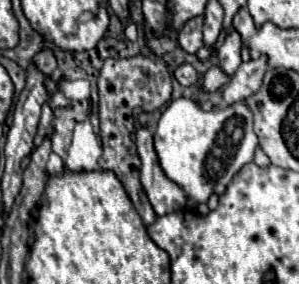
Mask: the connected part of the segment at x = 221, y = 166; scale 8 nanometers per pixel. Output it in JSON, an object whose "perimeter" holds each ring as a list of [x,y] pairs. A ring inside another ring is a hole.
{"perimeter":[[[179,97],[165,109],[165,113],[161,115],[157,129],[155,129],[155,151],[157,151],[161,169],[165,171],[165,175],[171,181],[175,181],[189,195],[189,203],[187,203],[189,207],[195,207],[197,203],[205,203],[213,191],[219,195],[225,191],[225,187],[229,185],[233,175],[245,163],[253,161],[253,151],[255,151],[253,141],[257,147],[257,135],[253,135],[253,115],[251,115],[249,107],[245,105],[245,101],[225,105],[225,107],[213,107],[209,111],[205,111],[193,99]]]}

